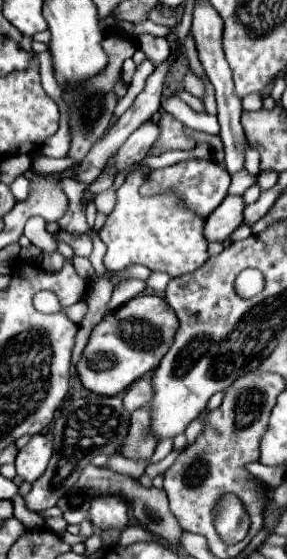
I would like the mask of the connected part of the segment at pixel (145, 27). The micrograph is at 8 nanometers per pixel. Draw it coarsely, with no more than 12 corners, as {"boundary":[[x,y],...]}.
{"boundary":[[152,21],[134,23],[134,35],[144,33],[154,37],[166,37],[168,27],[156,25]]}

